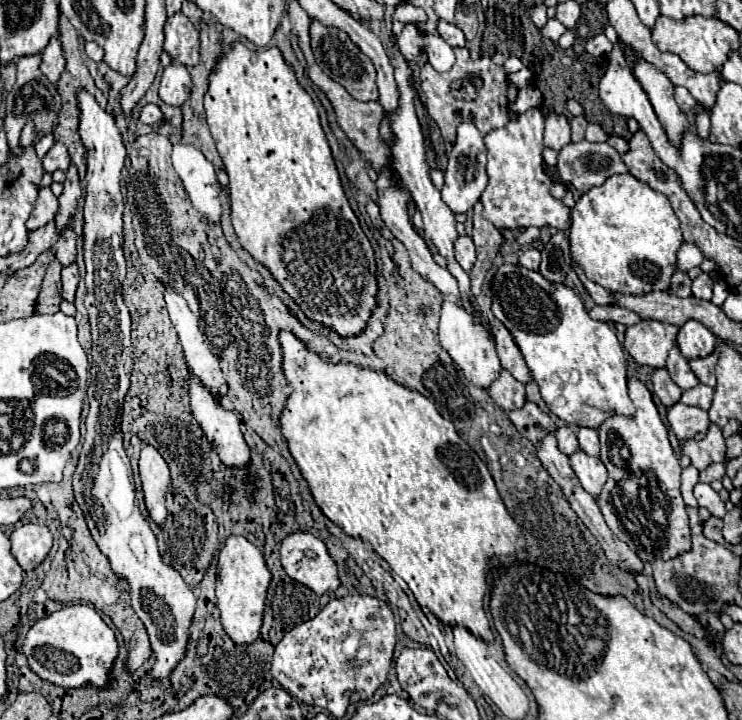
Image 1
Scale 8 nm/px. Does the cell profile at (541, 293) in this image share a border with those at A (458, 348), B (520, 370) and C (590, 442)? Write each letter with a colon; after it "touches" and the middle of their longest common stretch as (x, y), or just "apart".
A: apart
B: touches (517, 346)
C: touches (587, 426)

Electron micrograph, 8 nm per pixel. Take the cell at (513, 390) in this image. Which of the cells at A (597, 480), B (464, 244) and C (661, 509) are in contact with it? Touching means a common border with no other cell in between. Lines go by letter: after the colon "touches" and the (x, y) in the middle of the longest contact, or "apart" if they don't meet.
A: apart
B: apart
C: apart

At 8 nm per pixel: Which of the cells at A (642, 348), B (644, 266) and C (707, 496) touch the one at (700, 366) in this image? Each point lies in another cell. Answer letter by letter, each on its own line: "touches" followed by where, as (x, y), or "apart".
A: apart
B: apart
C: apart

